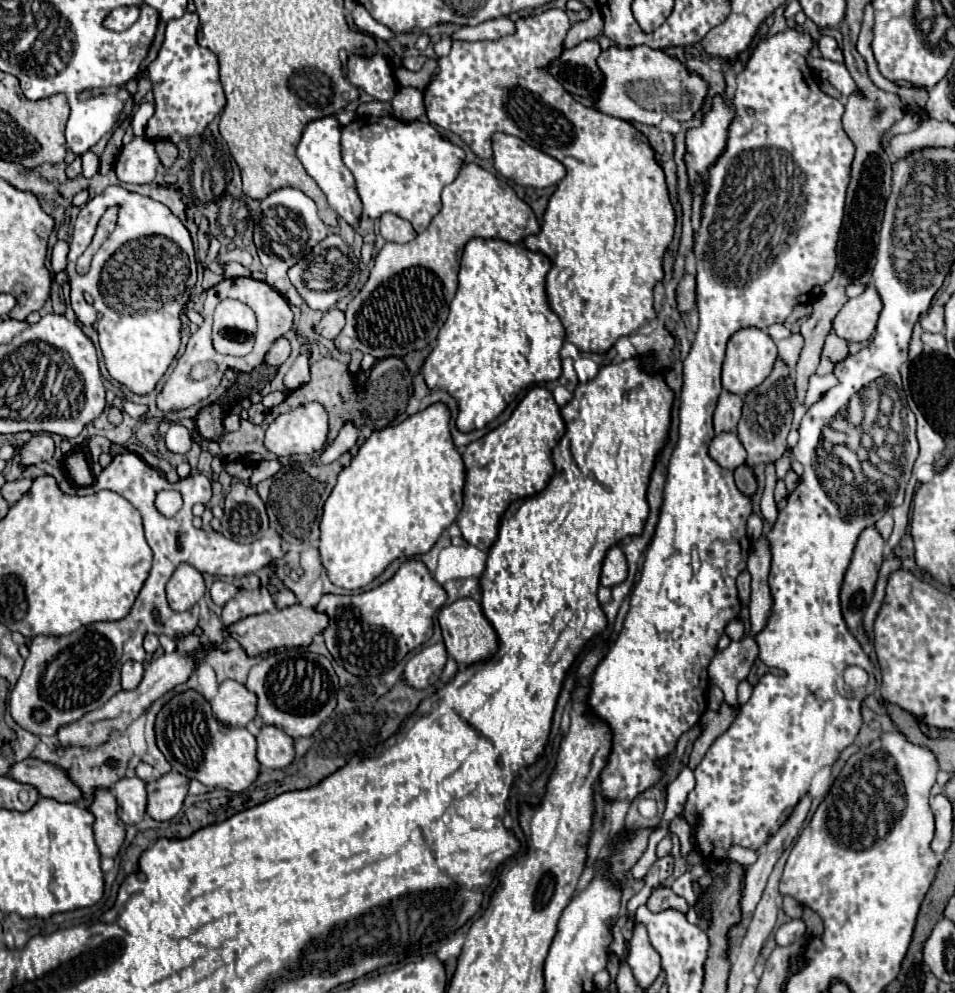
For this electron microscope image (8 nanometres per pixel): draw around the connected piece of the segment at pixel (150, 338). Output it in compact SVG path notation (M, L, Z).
M109 186L105 188L103 194L97 194L95 198L91 198L89 204L85 204L79 214L91 214L93 210L105 210L103 206L97 206L97 202L107 202L109 206L113 204L121 206L117 228L97 250L91 262L91 270L85 276L79 276L75 272L75 258L81 254L81 246L77 242L79 228L73 230L73 244L71 244L73 248L67 256L67 268L65 268L69 276L69 284L71 284L71 302L81 302L81 290L87 290L93 296L95 300L93 308L101 314L101 320L97 322L99 346L101 346L103 360L105 360L105 366L111 378L127 386L133 394L147 396L149 392L155 390L157 382L167 372L167 368L171 366L173 358L179 352L179 344L181 344L179 314L185 308L189 294L195 286L195 278L197 278L193 240L185 224L165 204L151 200L147 196L141 196L137 192L129 192L121 186Z

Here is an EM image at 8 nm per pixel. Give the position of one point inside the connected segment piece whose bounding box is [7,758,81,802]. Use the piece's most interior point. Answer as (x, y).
(51, 781)

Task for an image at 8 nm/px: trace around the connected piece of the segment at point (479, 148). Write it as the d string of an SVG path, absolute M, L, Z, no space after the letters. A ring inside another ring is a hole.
M547 10L543 14L537 14L537 16L525 16L525 18L519 18L515 22L517 30L515 34L509 34L509 36L503 36L499 40L483 40L483 42L463 42L463 40L453 40L453 46L451 46L451 52L443 58L439 58L439 74L429 82L429 86L425 88L425 108L427 108L427 116L429 116L429 122L447 130L447 132L453 132L457 136L461 136L461 140L479 156L479 158L491 158L491 136L495 132L505 132L505 134L511 134L511 136L517 136L521 138L523 142L527 142L529 146L553 156L555 160L559 160L567 174L565 178L559 182L557 190L553 192L553 196L549 198L549 204L547 204L547 210L543 214L543 224L541 224L541 230L533 236L527 236L525 238L525 246L533 252L541 252L545 254L551 262L553 262L553 268L549 270L547 274L547 296L549 296L549 304L553 308L553 312L561 318L565 330L567 330L567 340L573 342L581 352L605 352L609 350L621 336L629 336L633 332L637 332L639 328L643 328L645 324L649 324L651 320L655 320L655 310L653 310L653 288L657 282L663 280L663 256L665 256L665 250L669 248L671 240L673 240L673 234L675 234L675 224L677 224L677 218L675 218L675 210L673 210L673 204L671 204L671 198L669 198L669 190L667 190L667 182L665 182L665 172L663 168L657 164L655 160L655 150L651 148L649 140L635 130L635 126L627 120L621 120L621 118L613 118L613 116L607 116L595 108L589 108L577 100L571 98L569 92L565 92L565 88L547 74L547 66L553 58L557 58L563 50L563 40L565 40L565 34L567 30L571 28L571 22L565 14L565 10Z

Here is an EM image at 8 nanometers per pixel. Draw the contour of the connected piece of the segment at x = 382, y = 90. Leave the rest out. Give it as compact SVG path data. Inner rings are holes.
M351 54L347 58L347 78L353 86L367 92L371 98L389 102L399 90L399 84L395 80L393 68L387 62L385 56L373 54L373 56L359 56Z

